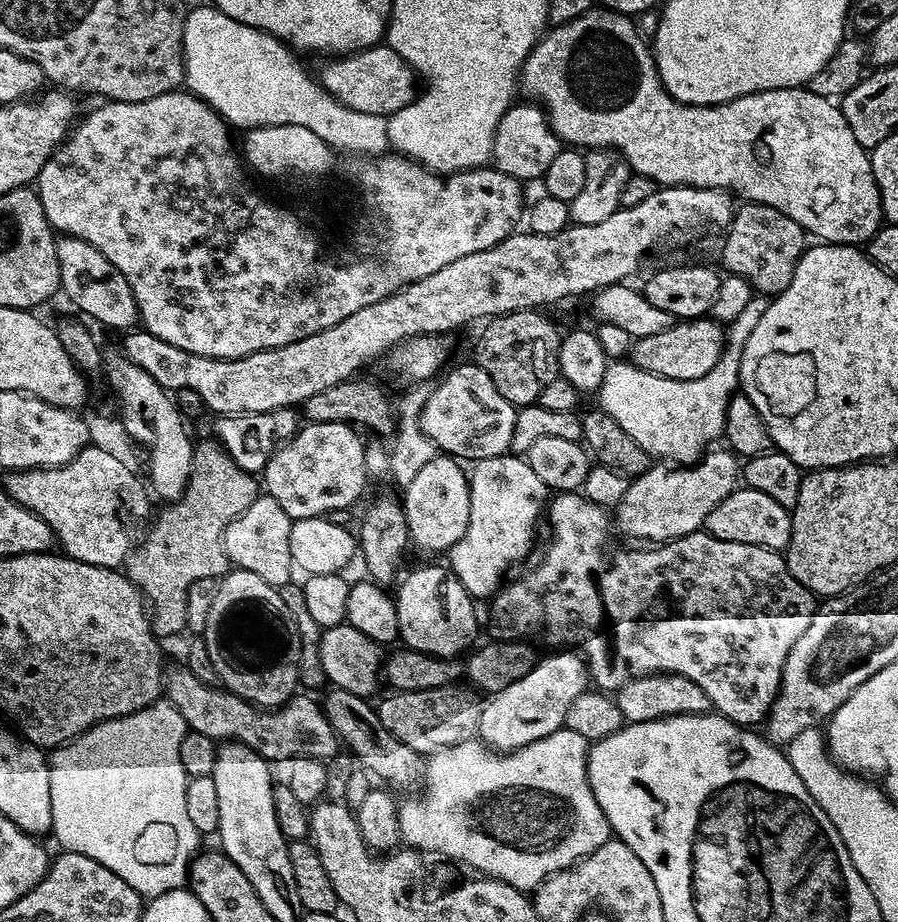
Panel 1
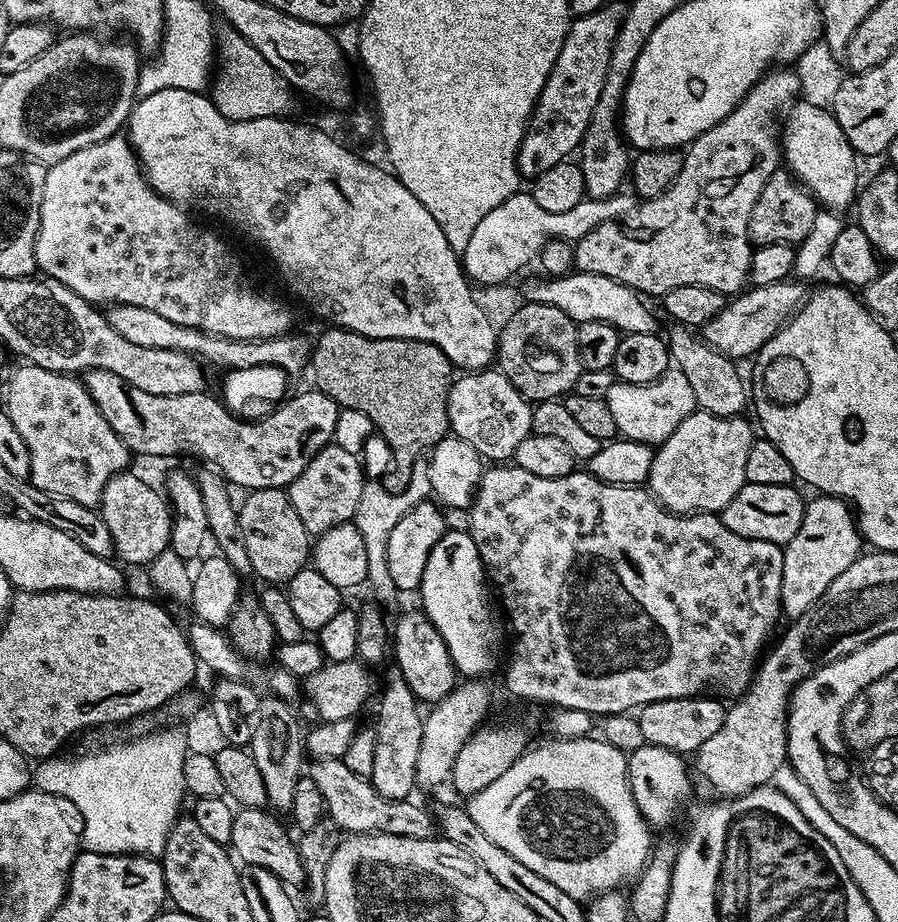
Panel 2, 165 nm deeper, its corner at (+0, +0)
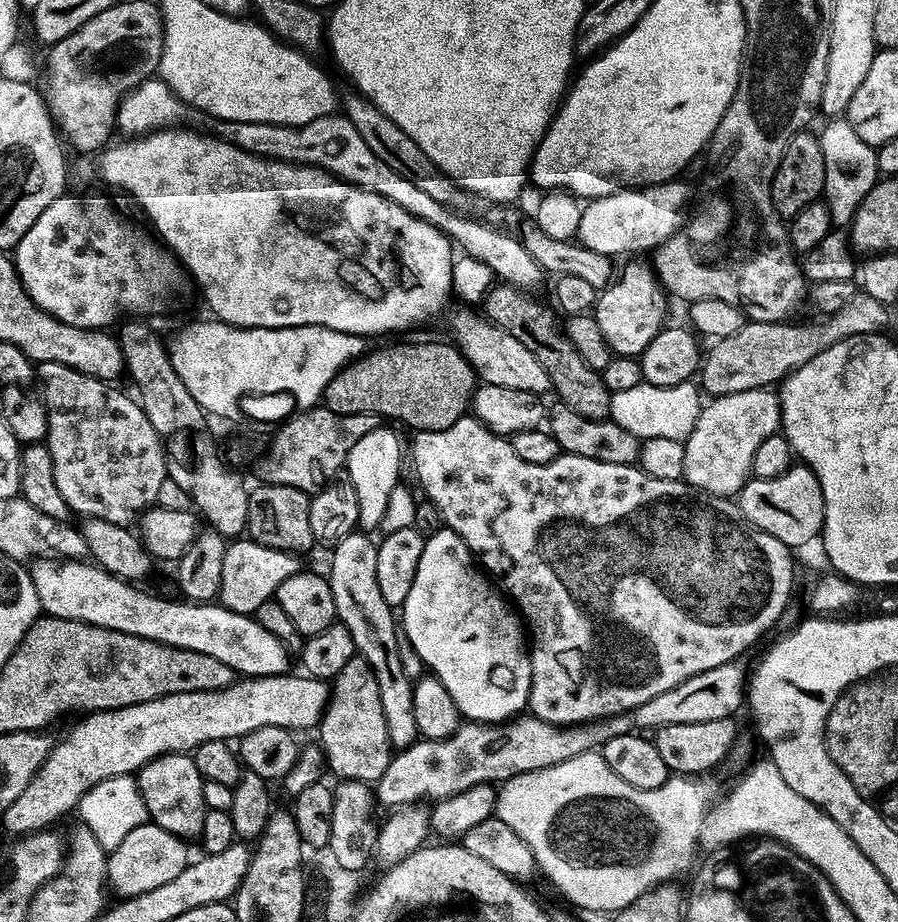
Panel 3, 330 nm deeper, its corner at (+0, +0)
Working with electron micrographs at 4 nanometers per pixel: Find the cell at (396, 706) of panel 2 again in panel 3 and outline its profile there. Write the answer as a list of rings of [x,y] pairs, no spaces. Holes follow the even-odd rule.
[[[357,530],[346,534],[342,542],[331,549],[332,561],[328,564],[326,579],[330,586],[330,594],[334,594],[334,610],[339,623],[350,630],[350,638],[354,638],[357,653],[366,658],[370,670],[374,670],[374,678],[378,678],[378,698],[382,698],[382,712],[386,714],[386,728],[390,734],[393,749],[408,748],[418,739],[418,722],[414,718],[414,682],[406,676],[398,654],[397,635],[398,616],[391,606],[382,598],[382,586],[378,586],[378,544],[369,533]]]

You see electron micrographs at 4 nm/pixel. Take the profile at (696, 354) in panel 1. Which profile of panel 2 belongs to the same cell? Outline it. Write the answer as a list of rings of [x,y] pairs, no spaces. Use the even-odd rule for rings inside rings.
[[[787,278],[774,282],[772,285],[758,285],[747,289],[743,294],[737,294],[725,303],[722,310],[718,310],[718,314],[714,314],[714,318],[710,318],[710,322],[702,325],[702,339],[710,345],[714,350],[718,350],[718,354],[729,356],[730,359],[737,362],[743,362],[744,359],[755,357],[762,346],[766,346],[766,342],[770,342],[770,338],[774,338],[774,334],[778,334],[778,330],[782,330],[785,324],[796,315],[796,311],[806,299],[806,288],[803,283],[797,282],[795,279]]]

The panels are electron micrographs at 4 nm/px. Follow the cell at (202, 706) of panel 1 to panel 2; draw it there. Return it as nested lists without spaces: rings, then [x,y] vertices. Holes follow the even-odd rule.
[[[312,760],[306,768],[307,775],[318,782],[318,790],[322,793],[326,816],[335,822],[337,828],[344,834],[359,834],[361,832],[381,832],[406,838],[430,840],[437,835],[438,824],[433,813],[412,804],[411,799],[387,800],[374,790],[371,779],[367,776],[354,774],[350,766],[338,760]]]

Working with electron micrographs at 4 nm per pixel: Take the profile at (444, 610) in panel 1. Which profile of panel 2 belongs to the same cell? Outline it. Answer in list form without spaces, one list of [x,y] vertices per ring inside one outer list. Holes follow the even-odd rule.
[[[423,611],[406,612],[399,617],[401,620],[394,624],[394,648],[396,644],[394,664],[400,669],[402,678],[406,678],[417,701],[431,706],[452,692],[458,683],[458,673],[452,665],[450,650],[442,634],[438,634],[438,630],[429,622]]]

